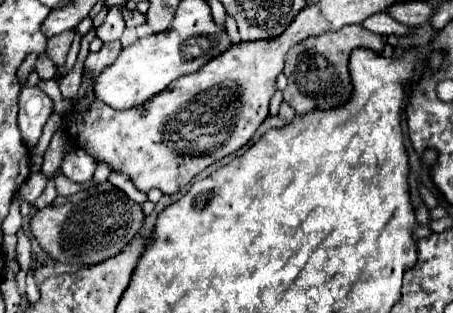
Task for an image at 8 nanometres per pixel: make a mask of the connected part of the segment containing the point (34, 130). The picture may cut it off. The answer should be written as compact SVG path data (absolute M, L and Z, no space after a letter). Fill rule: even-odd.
M22 88L18 96L18 126L22 132L22 140L28 148L32 148L48 118L54 114L54 102L48 94L44 94L38 88Z

